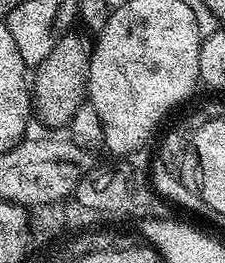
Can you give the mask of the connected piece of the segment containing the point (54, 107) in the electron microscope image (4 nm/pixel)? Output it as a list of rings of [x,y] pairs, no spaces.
[[[70,31],[55,43],[51,55],[43,59],[41,65],[36,66],[31,77],[31,105],[35,110],[35,117],[46,125],[46,130],[64,130],[69,121],[79,111],[79,107],[86,104],[89,88],[89,55],[91,41],[80,37],[77,31]]]

